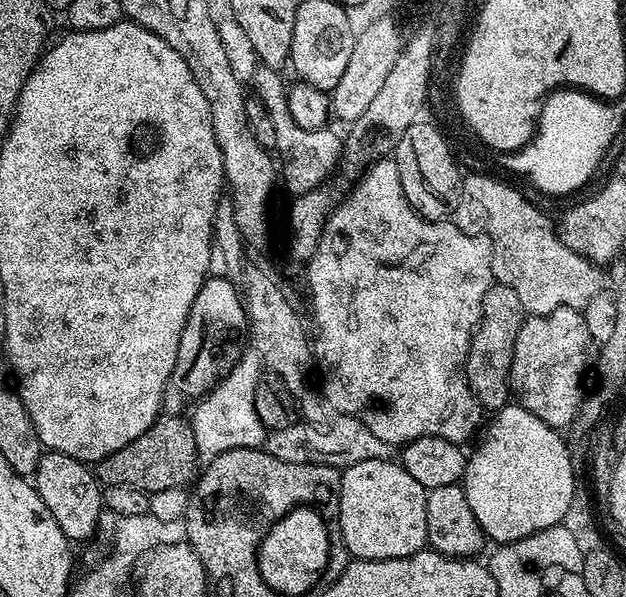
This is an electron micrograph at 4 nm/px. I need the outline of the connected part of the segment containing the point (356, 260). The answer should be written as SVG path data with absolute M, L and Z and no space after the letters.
M385 158L372 165L358 183L345 195L340 205L332 211L332 217L322 230L322 238L318 242L318 250L314 258L306 265L308 271L308 300L312 303L312 324L314 329L314 360L318 365L318 376L324 379L322 396L333 413L342 416L353 416L358 422L382 438L382 442L393 446L403 446L412 440L433 436L446 438L446 442L454 442L461 446L481 427L482 409L476 396L468 385L464 375L464 363L468 361L468 351L472 345L472 335L480 324L480 316L484 313L484 296L494 286L492 275L492 241L487 236L469 236L467 232L456 227L452 222L426 220L419 216L406 202L406 194L402 194L402 178L398 178L398 166L395 159Z

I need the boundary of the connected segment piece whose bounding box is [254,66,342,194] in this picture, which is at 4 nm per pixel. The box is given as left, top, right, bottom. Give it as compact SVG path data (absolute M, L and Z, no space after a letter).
M260 66L256 69L254 85L256 84L255 99L266 106L270 118L274 118L274 130L278 130L278 142L275 151L280 152L279 159L282 161L282 184L292 191L292 194L309 192L320 187L325 180L329 179L337 171L342 159L342 140L332 133L331 127L319 128L318 130L302 130L298 122L290 114L288 105L288 88L279 71L274 68Z

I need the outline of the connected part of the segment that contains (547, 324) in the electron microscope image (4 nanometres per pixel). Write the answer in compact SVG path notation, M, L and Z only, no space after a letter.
M559 308L545 316L529 315L525 319L522 330L518 332L518 338L514 344L514 358L512 359L512 369L510 370L511 395L515 403L520 404L530 414L542 418L552 428L564 430L571 420L577 419L582 403L582 391L580 383L584 380L584 371L589 371L590 356L588 360L588 331L583 315L574 308Z

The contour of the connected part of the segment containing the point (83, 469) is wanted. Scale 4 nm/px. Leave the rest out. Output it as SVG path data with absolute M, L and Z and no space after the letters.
M45 451L36 467L34 487L69 541L88 540L95 534L100 524L100 512L105 511L104 497L101 483L85 461L75 460L61 452Z

